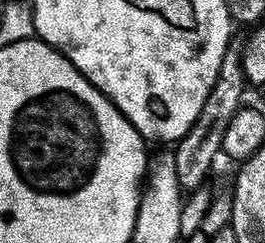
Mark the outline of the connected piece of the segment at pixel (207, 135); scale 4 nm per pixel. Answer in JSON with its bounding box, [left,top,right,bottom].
[173,43,248,190]

